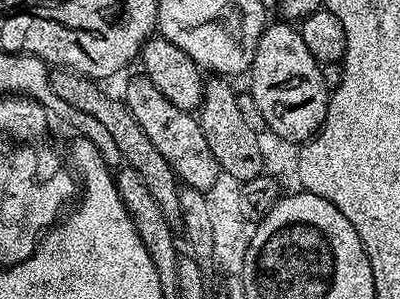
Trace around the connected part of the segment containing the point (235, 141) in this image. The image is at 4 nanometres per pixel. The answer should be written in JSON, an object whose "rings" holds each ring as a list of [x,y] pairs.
{"rings":[[[212,77],[205,82],[204,100],[198,108],[198,118],[202,133],[206,133],[206,142],[210,144],[210,153],[218,161],[221,172],[228,179],[239,179],[242,184],[251,179],[261,178],[266,163],[266,151],[260,148],[261,136],[250,125],[246,125],[246,117],[242,109],[238,109],[238,91],[231,87],[224,77]]]}

